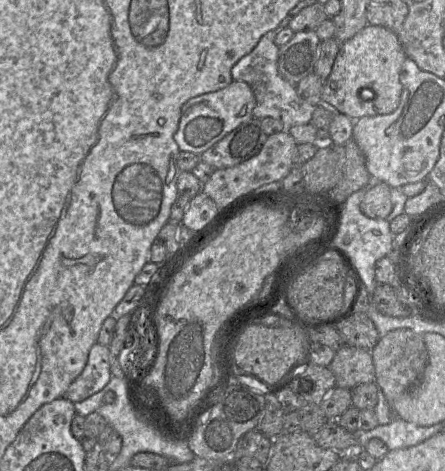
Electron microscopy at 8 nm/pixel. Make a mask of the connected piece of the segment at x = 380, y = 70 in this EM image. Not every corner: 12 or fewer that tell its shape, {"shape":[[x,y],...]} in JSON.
{"shape":[[367,24],[340,45],[321,100],[354,120],[399,106],[406,55]]}

